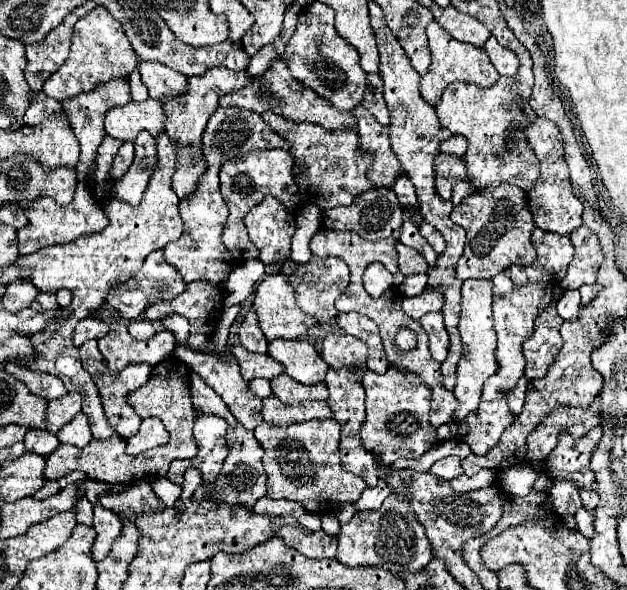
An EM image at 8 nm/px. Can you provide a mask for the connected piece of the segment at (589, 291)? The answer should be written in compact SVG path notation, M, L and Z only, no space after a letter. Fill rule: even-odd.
M592 283L592 285L582 285L578 291L580 291L580 295L582 295L582 305L588 305L588 303L592 303L592 299L598 295L598 291L602 289L602 285L600 283Z

